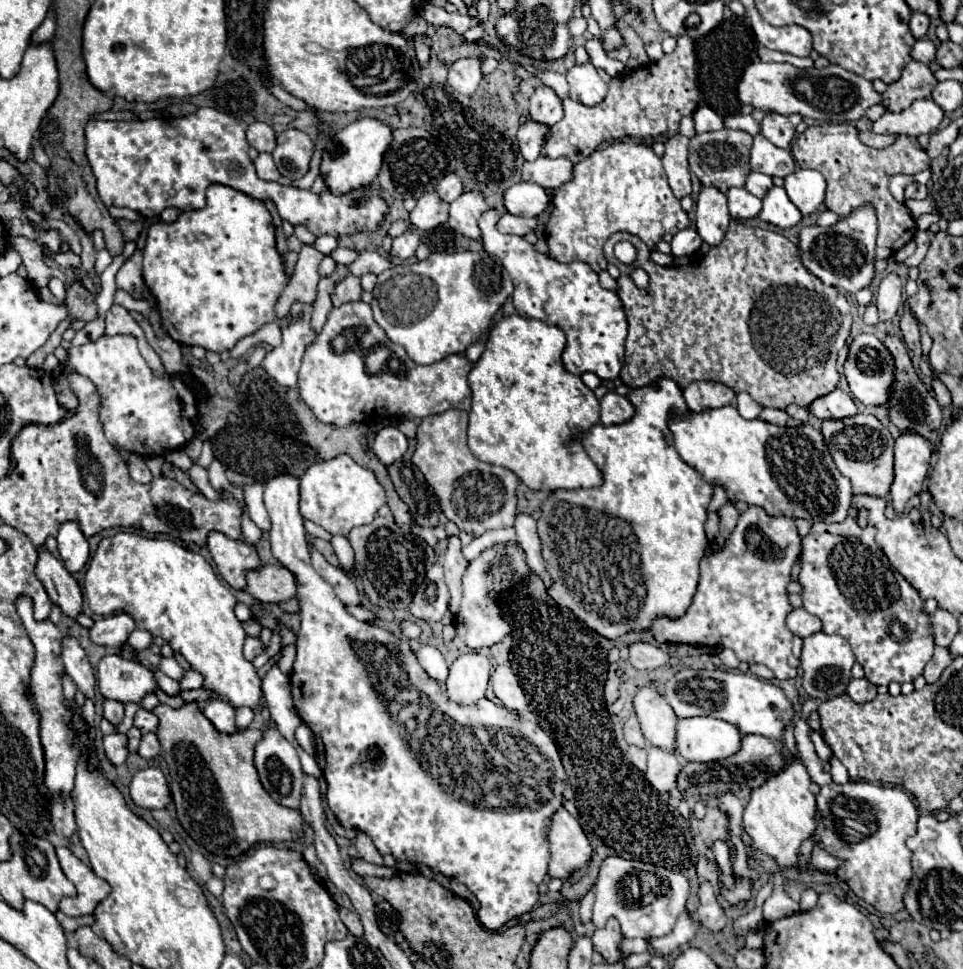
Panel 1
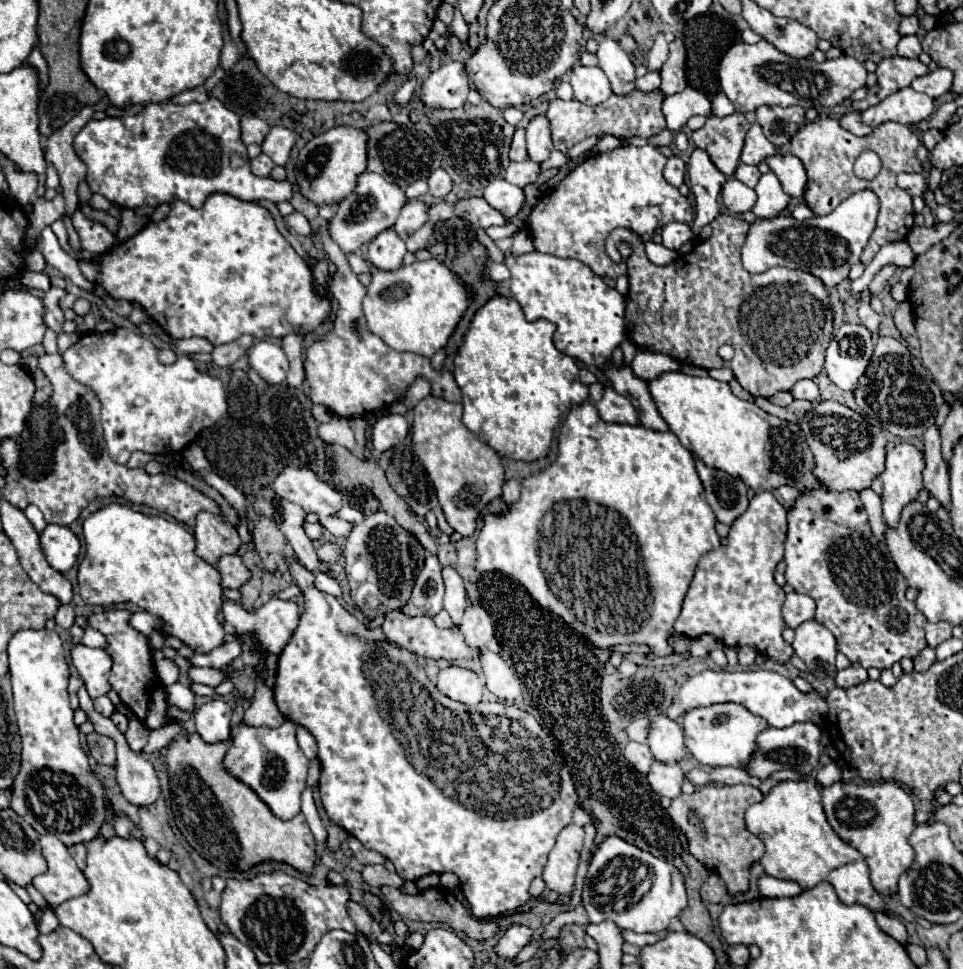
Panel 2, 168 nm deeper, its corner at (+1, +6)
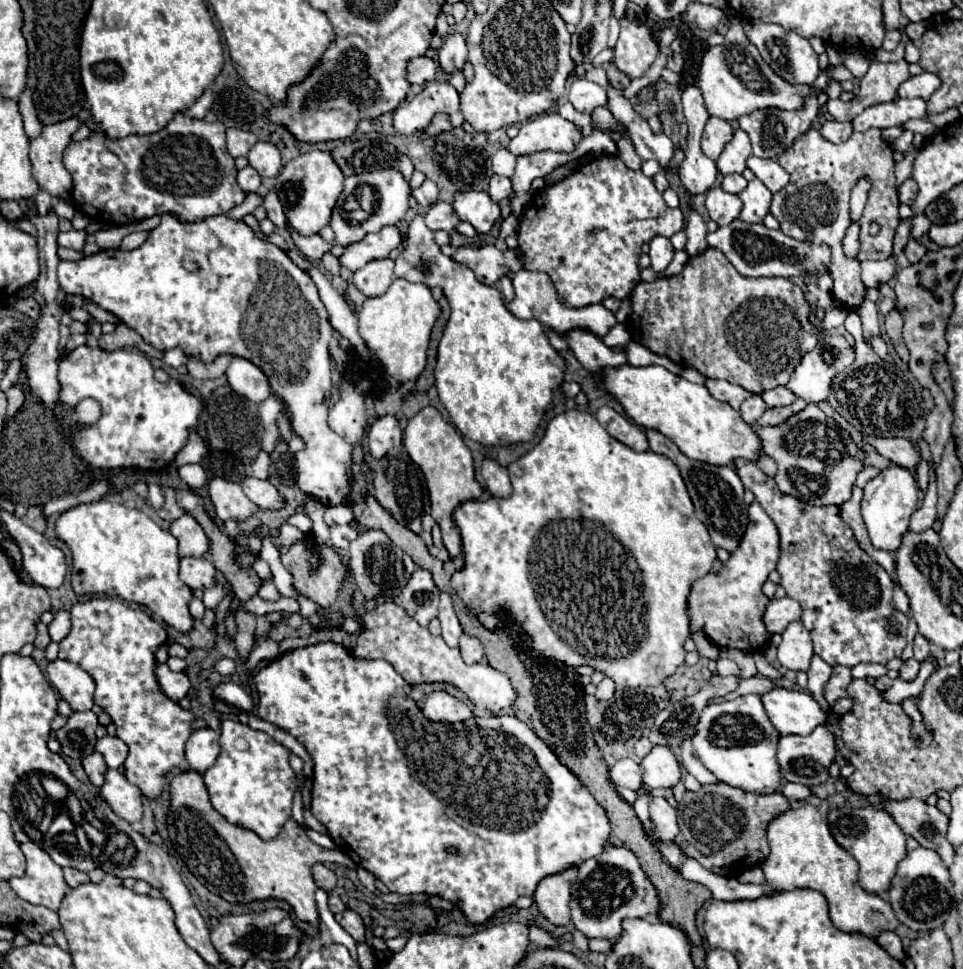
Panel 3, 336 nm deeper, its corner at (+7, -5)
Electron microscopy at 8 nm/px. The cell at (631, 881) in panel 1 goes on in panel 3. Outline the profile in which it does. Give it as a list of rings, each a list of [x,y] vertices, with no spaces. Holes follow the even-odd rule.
[[[609,844],[599,856],[579,866],[579,880],[571,892],[571,920],[587,938],[605,938],[613,942],[621,934],[623,918],[643,918],[655,914],[659,906],[661,902],[657,900],[653,884],[649,884],[639,860],[629,848],[615,848]]]

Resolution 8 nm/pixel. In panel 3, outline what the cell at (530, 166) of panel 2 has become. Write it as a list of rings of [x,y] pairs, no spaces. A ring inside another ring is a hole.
[[[493,174],[491,180],[489,180],[489,196],[491,196],[491,200],[501,202],[501,200],[509,198],[509,192],[511,192],[511,180],[505,178],[505,176]]]

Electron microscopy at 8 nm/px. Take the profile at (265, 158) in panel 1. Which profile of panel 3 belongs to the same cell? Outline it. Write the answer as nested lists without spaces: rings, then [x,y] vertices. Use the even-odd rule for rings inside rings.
[[[243,168],[243,170],[239,170],[237,172],[237,184],[239,184],[239,188],[245,192],[245,194],[249,194],[249,192],[255,192],[259,186],[261,186],[261,176],[253,170],[253,168]]]

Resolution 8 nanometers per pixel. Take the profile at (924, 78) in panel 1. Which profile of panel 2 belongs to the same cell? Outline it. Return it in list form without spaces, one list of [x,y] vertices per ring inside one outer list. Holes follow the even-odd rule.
[[[891,57],[883,59],[877,65],[877,85],[867,91],[867,97],[863,101],[853,101],[853,109],[865,111],[867,107],[873,107],[881,103],[885,97],[897,93],[903,87],[909,87],[915,77],[927,75],[929,69],[919,59],[907,59],[907,57]]]

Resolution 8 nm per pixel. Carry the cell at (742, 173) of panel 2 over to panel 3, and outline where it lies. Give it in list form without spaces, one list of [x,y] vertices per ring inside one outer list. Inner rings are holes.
[[[727,174],[721,182],[721,188],[725,192],[731,192],[731,194],[739,194],[743,188],[745,188],[747,180],[741,176],[741,174]]]

